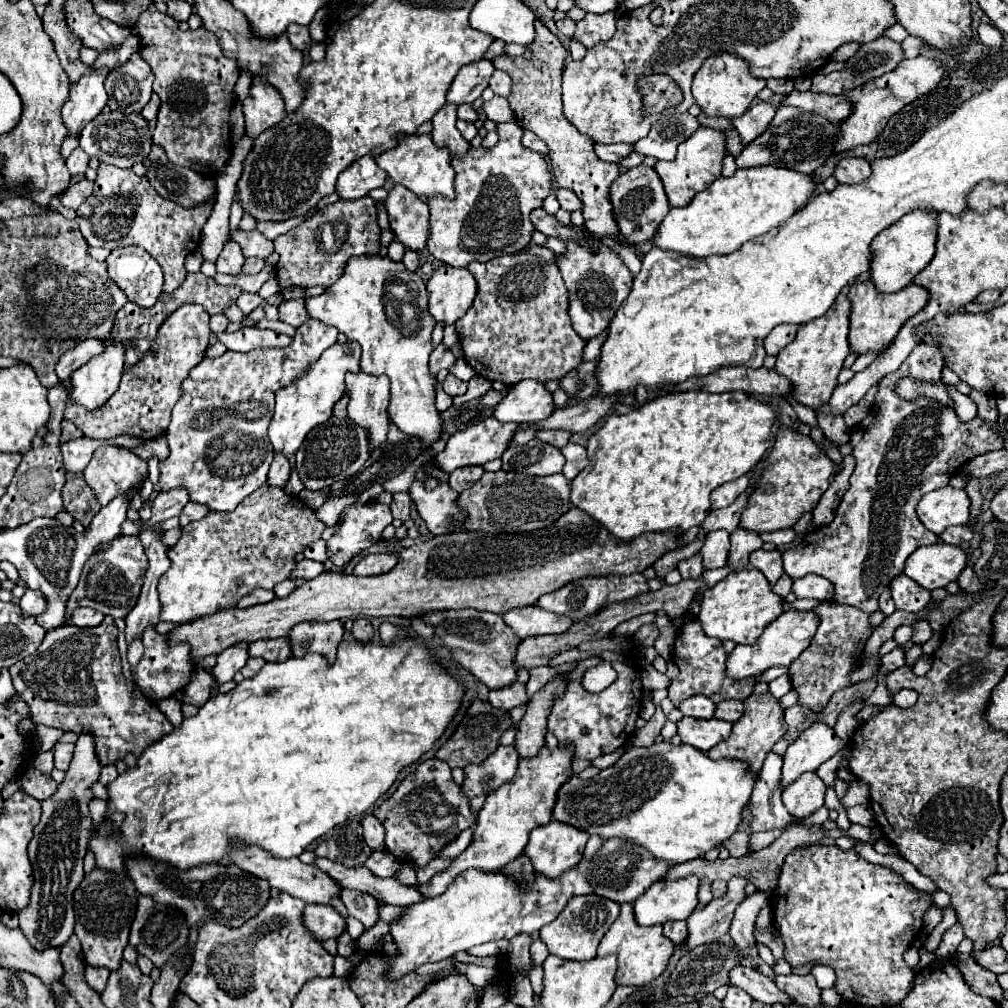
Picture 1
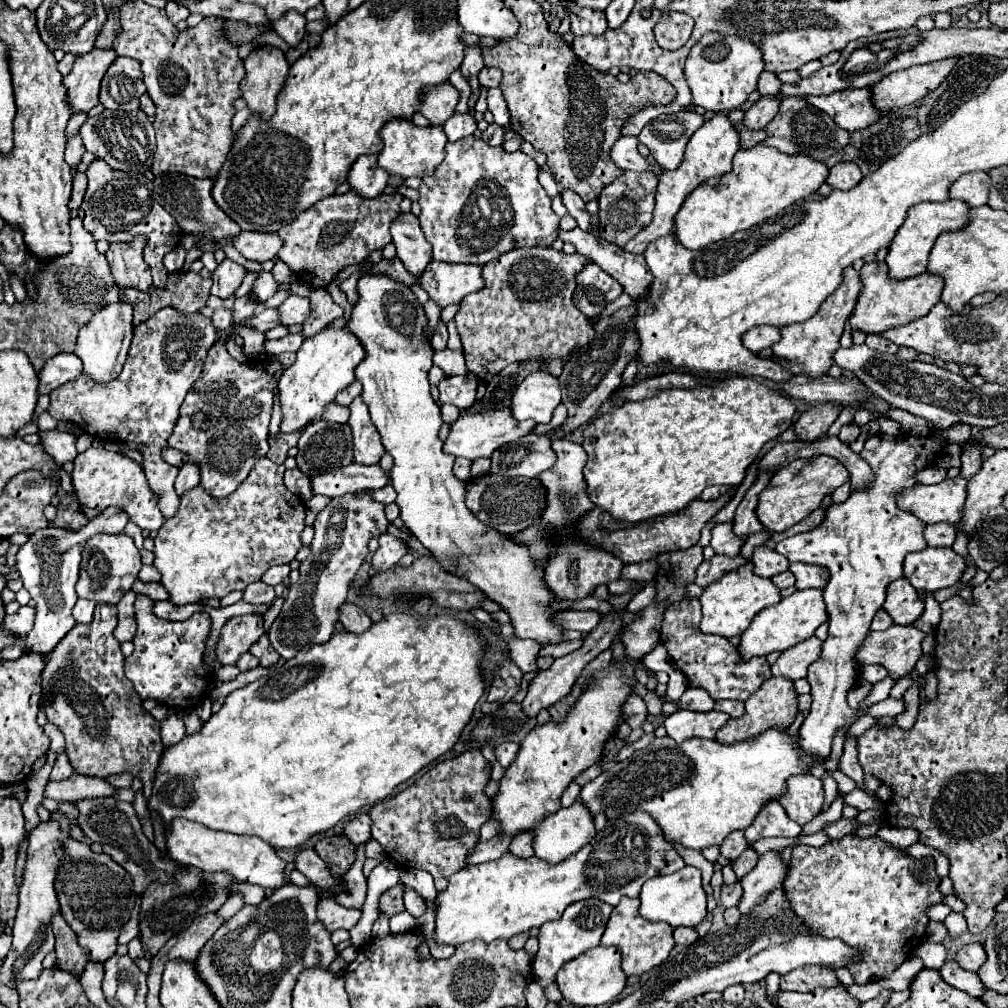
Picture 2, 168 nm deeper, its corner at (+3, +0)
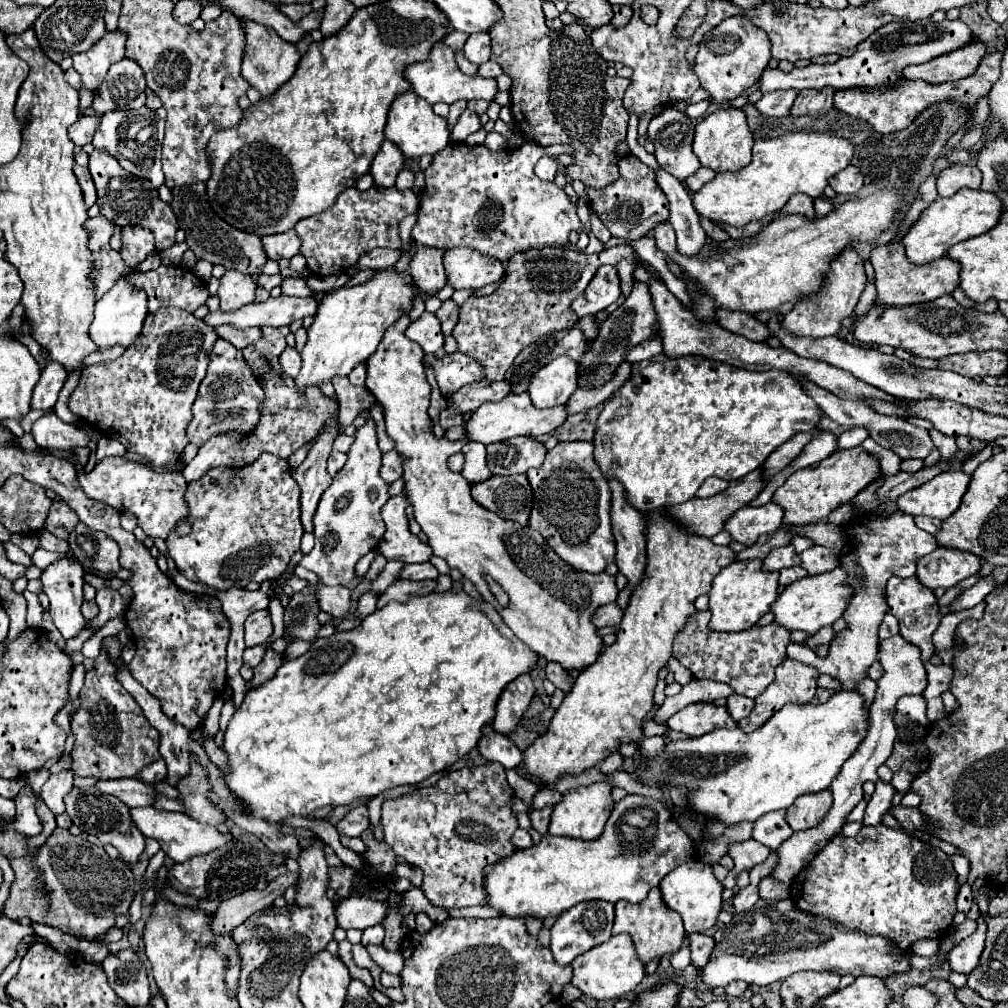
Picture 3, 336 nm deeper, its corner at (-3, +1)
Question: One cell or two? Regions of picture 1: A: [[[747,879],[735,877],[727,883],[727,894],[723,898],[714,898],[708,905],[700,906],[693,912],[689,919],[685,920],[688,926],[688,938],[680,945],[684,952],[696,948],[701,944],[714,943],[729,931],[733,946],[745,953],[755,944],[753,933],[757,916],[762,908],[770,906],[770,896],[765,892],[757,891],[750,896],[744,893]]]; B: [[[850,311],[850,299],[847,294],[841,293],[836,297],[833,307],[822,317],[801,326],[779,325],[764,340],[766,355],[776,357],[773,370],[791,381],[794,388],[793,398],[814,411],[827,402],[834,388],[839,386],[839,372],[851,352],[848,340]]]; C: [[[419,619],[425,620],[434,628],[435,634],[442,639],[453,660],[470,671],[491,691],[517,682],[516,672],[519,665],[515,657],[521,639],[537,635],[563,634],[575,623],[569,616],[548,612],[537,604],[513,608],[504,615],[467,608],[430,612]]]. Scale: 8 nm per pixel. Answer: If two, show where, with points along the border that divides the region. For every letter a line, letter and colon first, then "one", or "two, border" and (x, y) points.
A: two, border (745, 895), (733, 911), (728, 926), (729, 930)
B: two, border (800, 326), (793, 338), (776, 356)
C: two, border (502, 615), (503, 621), (521, 638)

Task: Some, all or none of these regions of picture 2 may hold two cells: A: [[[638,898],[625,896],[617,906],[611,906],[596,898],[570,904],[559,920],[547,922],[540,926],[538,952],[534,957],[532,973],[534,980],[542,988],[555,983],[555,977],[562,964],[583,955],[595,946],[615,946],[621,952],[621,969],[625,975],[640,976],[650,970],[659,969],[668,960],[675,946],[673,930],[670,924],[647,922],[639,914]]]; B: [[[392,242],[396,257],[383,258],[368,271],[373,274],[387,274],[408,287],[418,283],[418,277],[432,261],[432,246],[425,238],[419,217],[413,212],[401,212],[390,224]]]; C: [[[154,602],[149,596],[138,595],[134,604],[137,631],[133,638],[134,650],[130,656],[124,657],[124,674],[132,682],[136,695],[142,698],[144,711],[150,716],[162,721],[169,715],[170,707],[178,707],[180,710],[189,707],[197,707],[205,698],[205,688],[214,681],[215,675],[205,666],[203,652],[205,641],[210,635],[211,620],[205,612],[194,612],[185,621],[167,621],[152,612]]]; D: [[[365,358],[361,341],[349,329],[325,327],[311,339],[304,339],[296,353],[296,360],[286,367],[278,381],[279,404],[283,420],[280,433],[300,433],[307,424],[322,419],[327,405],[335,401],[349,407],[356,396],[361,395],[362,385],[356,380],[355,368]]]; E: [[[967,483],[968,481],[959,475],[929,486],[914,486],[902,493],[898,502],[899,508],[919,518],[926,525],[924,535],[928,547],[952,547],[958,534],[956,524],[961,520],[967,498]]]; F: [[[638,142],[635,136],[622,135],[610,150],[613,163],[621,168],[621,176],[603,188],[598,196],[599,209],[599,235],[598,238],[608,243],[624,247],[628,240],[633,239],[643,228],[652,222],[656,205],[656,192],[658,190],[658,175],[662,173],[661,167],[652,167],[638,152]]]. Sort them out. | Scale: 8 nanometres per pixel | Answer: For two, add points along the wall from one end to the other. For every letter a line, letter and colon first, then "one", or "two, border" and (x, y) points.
A: two, border (614, 907), (610, 912), (600, 937), (600, 944)
B: two, border (396, 256), (403, 266), (417, 277)
C: two, border (142, 699), (150, 698), (157, 700), (168, 708)
D: two, border (355, 378), (344, 389), (335, 400)
E: two, border (926, 525), (935, 522), (947, 522), (955, 525)
F: two, border (622, 171), (624, 169), (635, 171), (648, 169), (657, 175)

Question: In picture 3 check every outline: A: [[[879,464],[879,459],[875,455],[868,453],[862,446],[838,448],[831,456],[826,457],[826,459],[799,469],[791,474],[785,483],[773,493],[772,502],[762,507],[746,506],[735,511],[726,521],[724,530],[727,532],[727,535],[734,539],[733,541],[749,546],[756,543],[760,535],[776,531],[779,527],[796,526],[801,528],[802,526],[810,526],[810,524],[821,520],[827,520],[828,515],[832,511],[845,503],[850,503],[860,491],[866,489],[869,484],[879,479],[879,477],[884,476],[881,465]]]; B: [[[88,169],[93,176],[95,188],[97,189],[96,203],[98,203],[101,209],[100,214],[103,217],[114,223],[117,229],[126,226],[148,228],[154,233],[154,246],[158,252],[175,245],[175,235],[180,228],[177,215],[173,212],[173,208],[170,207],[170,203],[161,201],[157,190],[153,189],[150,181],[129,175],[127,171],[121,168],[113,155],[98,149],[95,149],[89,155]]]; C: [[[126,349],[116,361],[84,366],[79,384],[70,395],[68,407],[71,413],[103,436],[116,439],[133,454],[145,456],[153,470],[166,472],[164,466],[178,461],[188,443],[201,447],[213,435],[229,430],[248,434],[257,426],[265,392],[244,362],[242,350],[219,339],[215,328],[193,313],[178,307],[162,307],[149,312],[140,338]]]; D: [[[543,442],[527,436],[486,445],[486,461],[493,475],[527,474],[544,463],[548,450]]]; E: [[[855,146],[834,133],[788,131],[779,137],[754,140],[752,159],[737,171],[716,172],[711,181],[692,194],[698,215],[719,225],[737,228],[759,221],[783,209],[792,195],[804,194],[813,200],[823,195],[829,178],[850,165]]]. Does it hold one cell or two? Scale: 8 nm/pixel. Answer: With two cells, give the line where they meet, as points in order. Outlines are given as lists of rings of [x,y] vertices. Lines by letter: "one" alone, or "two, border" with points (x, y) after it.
A: two, border (771, 502), (776, 503), (782, 509), (782, 522), (784, 525)
B: one
C: two, border (218, 338), (210, 348), (206, 372), (192, 404), (192, 417), (186, 435), (189, 442)
D: one
E: one

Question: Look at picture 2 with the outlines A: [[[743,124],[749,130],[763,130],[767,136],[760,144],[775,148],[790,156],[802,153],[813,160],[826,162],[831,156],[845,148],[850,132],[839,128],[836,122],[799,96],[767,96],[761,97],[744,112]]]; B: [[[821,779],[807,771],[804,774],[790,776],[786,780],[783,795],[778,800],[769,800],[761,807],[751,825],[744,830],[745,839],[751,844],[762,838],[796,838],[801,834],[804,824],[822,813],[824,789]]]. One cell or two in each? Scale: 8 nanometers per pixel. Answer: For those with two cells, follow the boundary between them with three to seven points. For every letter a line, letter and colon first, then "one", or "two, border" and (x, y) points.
A: two, border (781, 96), (776, 114), (766, 124), (765, 128)
B: two, border (778, 800), (785, 813), (801, 827)

